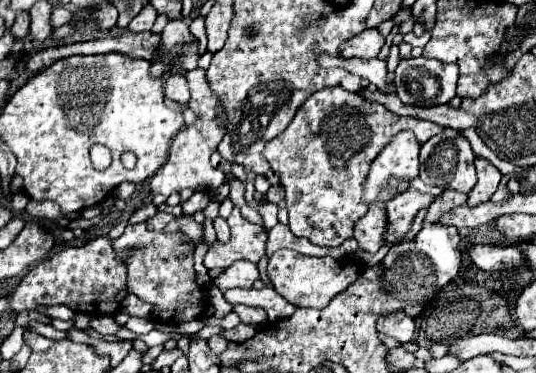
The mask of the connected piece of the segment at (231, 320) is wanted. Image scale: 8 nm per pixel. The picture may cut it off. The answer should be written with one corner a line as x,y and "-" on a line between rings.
232,311
222,319
216,318
214,315
206,317
206,325
220,326
224,329
232,329
240,323
241,320
234,311

